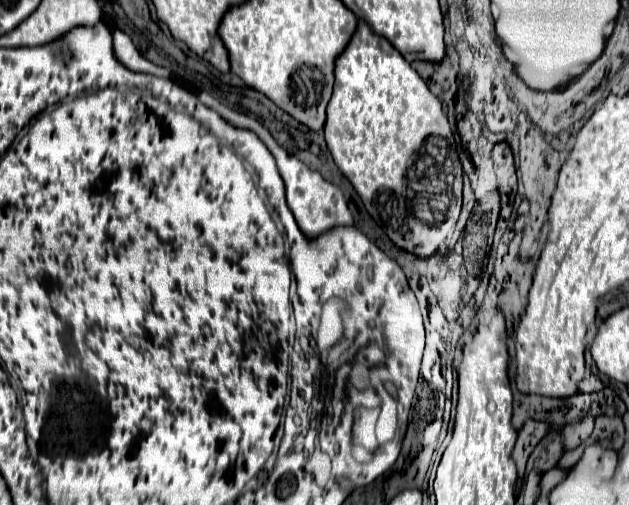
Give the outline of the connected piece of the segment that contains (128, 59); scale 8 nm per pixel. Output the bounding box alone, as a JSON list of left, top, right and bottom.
[113,31,167,77]

